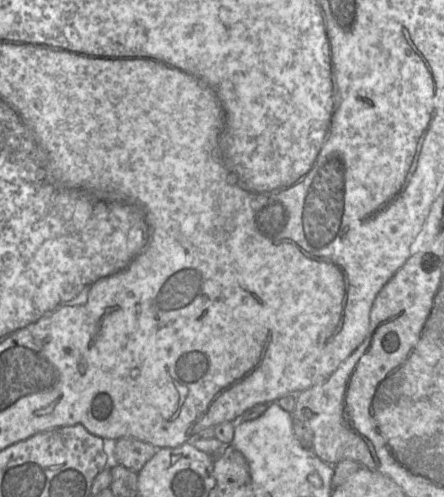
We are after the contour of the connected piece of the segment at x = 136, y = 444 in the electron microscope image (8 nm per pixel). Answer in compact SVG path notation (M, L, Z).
M123 437L115 442L115 460L136 473L155 455L156 448L150 443L133 437Z

